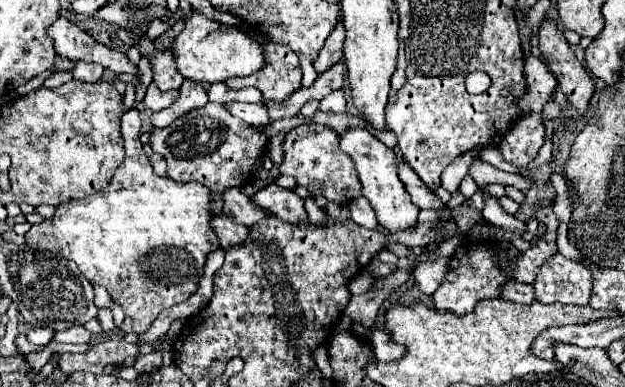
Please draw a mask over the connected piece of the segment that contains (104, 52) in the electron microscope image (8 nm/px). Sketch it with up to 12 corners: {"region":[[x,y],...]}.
{"region":[[65,17],[47,35],[71,61],[99,63],[113,73],[141,77],[125,53],[97,43]]}

